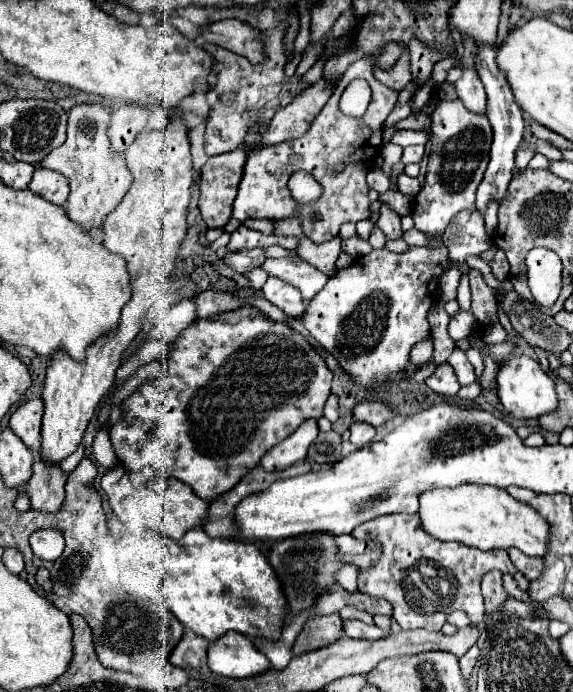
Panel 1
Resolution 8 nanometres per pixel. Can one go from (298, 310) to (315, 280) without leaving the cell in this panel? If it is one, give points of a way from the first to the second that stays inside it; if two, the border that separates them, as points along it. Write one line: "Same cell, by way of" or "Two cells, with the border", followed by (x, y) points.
Two cells, with the border (269, 277), (279, 278), (298, 288), (307, 303)

